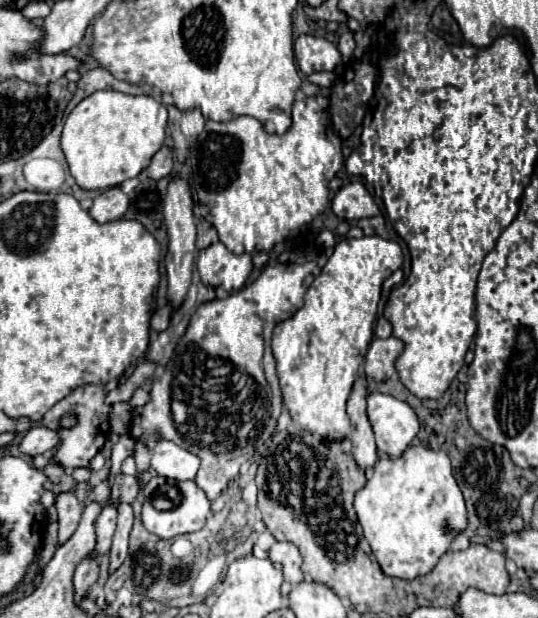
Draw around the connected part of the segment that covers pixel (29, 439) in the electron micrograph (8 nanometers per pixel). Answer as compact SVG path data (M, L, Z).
M33 426L33 428L25 434L19 450L21 450L23 454L37 456L37 454L45 454L45 452L53 450L57 444L59 444L59 434L57 434L55 430L49 430L49 428L45 428L45 426Z

